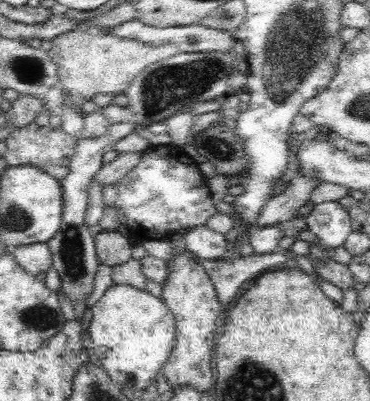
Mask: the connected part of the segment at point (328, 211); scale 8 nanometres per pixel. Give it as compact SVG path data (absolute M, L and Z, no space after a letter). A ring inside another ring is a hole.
M337 201L315 205L306 223L307 235L319 237L331 249L342 246L353 232L349 214Z

